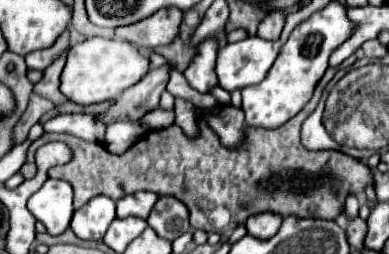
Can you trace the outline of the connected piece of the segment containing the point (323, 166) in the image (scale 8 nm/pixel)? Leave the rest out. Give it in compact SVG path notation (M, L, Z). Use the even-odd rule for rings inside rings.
M316 86L312 100L304 106L304 112L300 112L300 116L294 116L280 128L266 130L246 126L244 140L234 148L224 146L204 118L198 120L200 132L196 138L186 136L178 124L170 124L168 128L148 132L140 142L136 142L122 154L112 154L102 144L86 142L72 134L44 134L30 146L28 160L20 172L26 178L34 178L36 148L40 148L44 142L62 140L72 146L74 158L64 166L50 168L48 176L68 180L72 184L76 210L98 194L120 200L120 196L124 198L126 194L134 194L138 190L152 190L160 196L174 196L184 202L190 210L192 228L202 228L206 232L218 234L224 233L227 227L236 228L238 224L244 224L248 216L260 212L334 220L344 208L348 190L362 196L364 188L372 184L372 174L366 164L354 160L344 152L312 152L300 144L302 122L316 108L322 90L324 86ZM142 154L150 158L148 170L146 166L142 166ZM223 207L228 218L223 217Z

